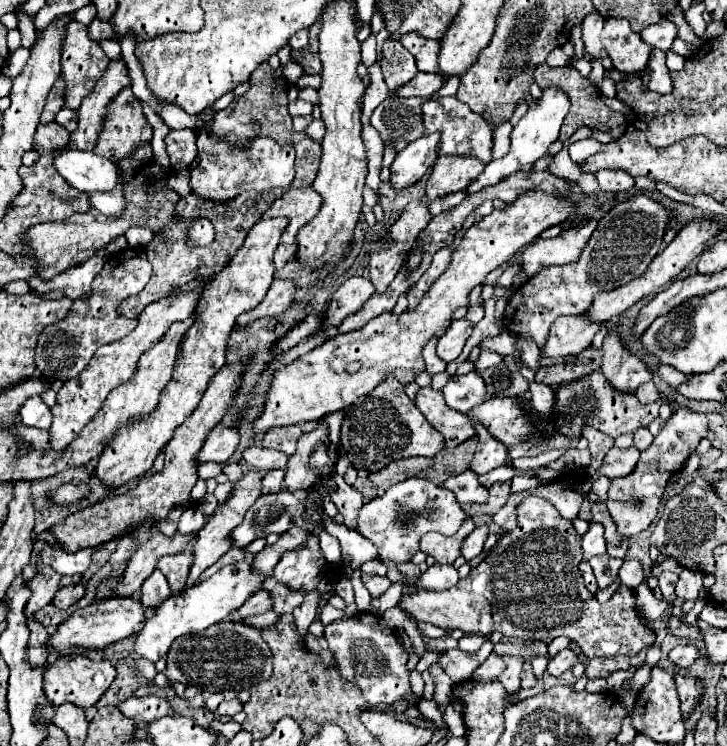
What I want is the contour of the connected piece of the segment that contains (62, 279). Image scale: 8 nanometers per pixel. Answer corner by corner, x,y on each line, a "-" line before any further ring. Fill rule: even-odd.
100,250
90,260
70,268
68,272
63,272
50,280
30,278
27,283
32,289
42,293
45,290
60,289
70,300
82,300
90,296
92,280
102,270
104,260
106,260
106,250

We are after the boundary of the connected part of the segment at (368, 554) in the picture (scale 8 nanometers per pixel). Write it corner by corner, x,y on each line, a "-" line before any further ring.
324,514
322,518
322,526
330,536
338,538
342,548
342,562
348,564
352,570
358,570
364,562
378,558
378,550
370,540
366,540
356,530
350,530
348,526
334,522
328,514

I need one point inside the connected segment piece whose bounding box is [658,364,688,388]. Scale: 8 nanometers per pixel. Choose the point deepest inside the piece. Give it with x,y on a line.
669,374

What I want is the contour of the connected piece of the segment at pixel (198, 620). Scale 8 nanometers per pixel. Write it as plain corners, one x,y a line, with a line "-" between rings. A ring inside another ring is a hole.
246,560
218,570
214,576
210,576
204,582
198,582
196,586
188,588
184,594
176,594
176,596
170,596
168,600
164,600
156,608
154,616
148,618
144,628
136,634
134,652
140,658
150,660
150,662
160,660
178,636
202,632
208,626
228,618
228,614
232,614
238,606
242,606
246,602
246,598
260,588
262,588
262,578
258,574
252,574
252,568

